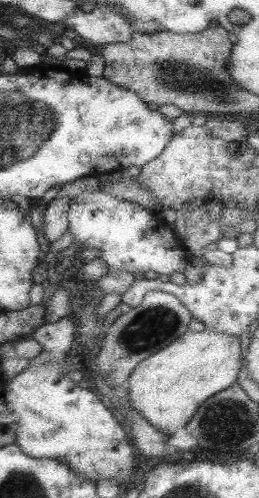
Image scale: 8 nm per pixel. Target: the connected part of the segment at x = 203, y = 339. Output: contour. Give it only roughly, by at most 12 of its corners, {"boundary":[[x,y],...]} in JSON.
{"boundary":[[187,330],[137,364],[127,400],[171,437],[237,382],[241,342]]}

